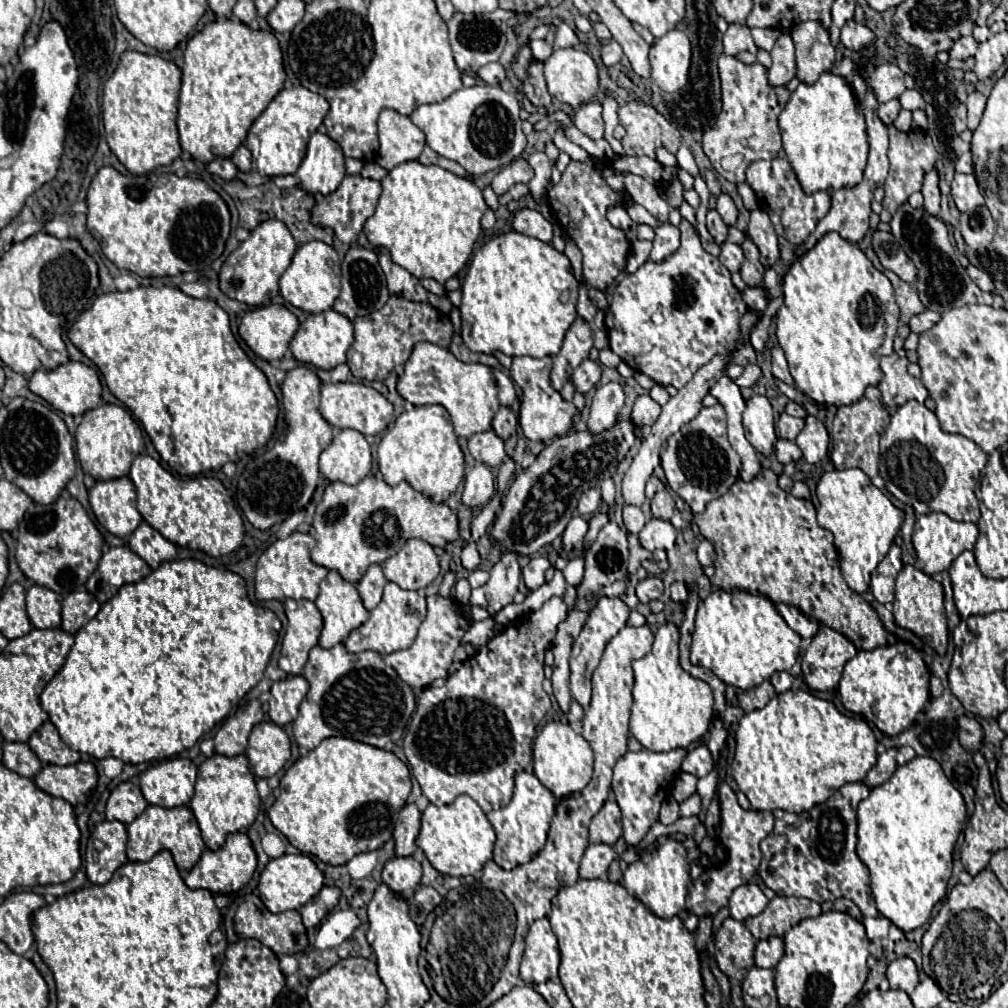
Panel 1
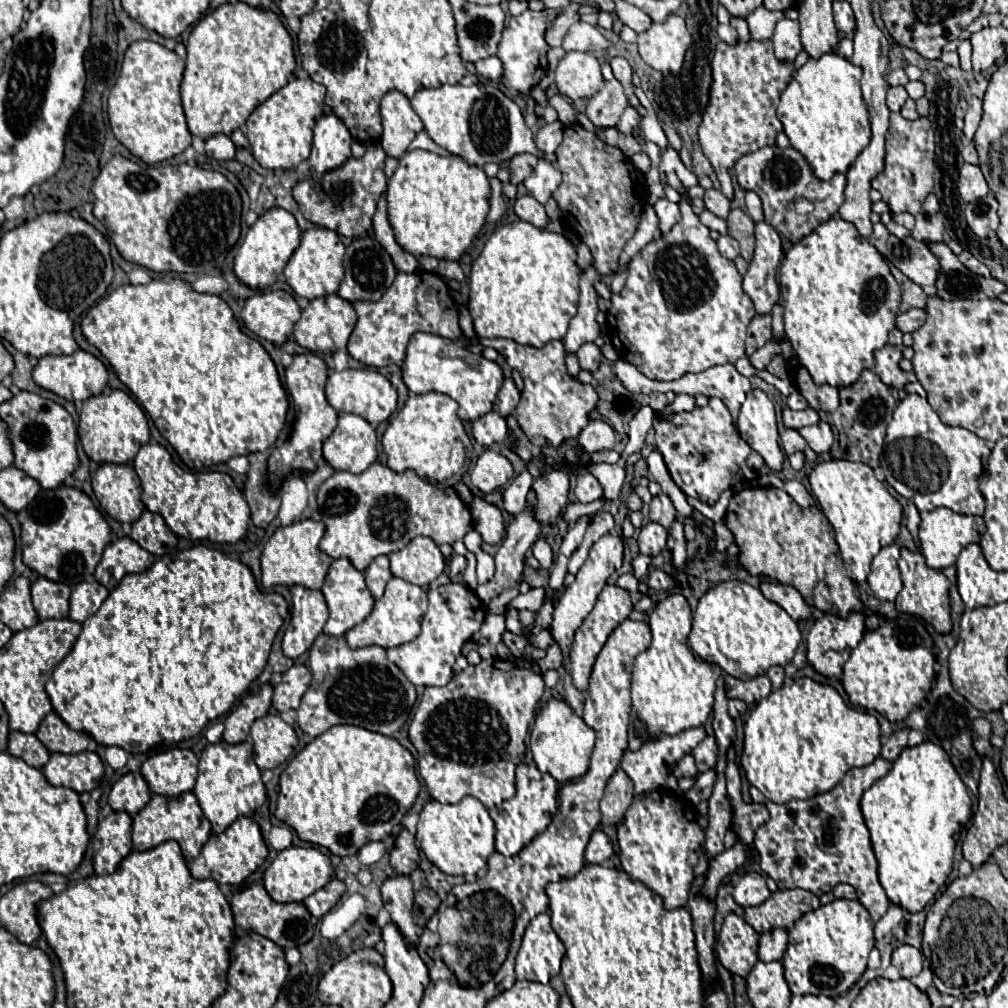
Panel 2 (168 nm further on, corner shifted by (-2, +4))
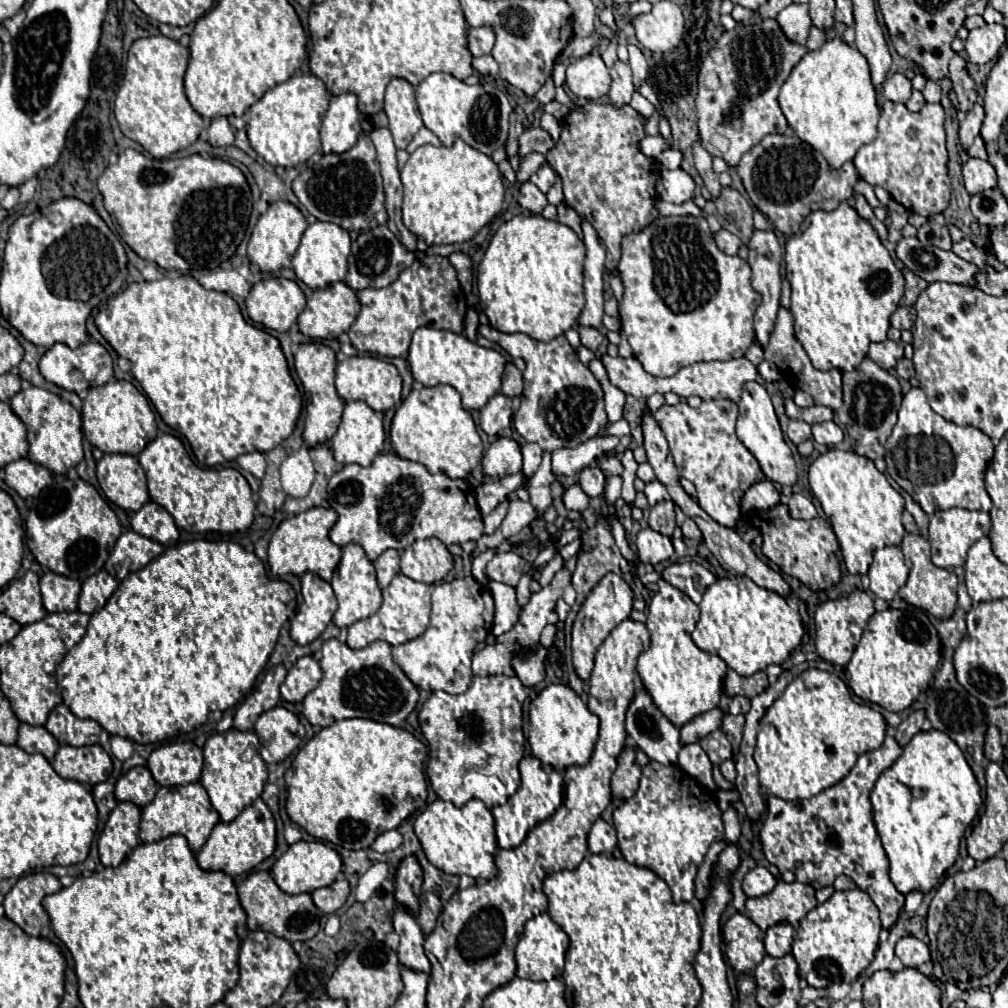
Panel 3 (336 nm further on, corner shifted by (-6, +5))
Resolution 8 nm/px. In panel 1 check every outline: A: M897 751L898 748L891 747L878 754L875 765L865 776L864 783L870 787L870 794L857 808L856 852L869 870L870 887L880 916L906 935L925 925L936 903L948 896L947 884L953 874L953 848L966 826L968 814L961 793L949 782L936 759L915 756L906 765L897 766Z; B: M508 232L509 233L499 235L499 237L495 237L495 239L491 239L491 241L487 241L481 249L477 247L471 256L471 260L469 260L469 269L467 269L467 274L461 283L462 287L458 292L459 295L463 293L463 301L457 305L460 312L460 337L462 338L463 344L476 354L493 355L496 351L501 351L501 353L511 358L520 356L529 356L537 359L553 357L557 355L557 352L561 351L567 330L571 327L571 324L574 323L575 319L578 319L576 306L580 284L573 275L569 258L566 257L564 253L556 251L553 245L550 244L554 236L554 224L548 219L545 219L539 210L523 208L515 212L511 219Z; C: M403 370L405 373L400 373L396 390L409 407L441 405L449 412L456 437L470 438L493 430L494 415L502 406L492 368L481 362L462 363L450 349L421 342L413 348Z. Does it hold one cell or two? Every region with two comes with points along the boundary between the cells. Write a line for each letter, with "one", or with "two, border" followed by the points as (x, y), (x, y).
A: two, border (898, 766), (884, 782), (870, 789)
B: two, border (509, 228), (529, 236), (549, 243)
C: one

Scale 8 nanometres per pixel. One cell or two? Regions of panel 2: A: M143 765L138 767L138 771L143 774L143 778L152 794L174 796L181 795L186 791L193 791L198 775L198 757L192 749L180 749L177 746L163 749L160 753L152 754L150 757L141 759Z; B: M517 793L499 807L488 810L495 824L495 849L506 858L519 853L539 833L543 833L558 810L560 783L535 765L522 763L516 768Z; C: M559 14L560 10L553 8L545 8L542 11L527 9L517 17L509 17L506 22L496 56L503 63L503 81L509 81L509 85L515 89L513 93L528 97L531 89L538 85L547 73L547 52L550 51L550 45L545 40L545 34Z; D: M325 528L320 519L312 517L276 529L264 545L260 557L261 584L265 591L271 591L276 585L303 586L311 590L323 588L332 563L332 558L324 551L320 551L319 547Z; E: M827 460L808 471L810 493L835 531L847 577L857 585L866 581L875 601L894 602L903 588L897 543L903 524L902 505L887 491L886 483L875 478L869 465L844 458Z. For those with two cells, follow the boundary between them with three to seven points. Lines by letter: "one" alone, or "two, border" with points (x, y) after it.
A: one
B: one
C: one
D: one
E: two, border (896, 542), (893, 541), (890, 544), (886, 544), (872, 558), (866, 580)

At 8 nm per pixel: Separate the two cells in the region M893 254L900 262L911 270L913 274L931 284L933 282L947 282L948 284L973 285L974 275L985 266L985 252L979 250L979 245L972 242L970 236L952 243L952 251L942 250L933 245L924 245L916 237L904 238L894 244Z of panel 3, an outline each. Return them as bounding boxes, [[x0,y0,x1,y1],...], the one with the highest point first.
[[952,236,985,268],[893,237,980,285]]

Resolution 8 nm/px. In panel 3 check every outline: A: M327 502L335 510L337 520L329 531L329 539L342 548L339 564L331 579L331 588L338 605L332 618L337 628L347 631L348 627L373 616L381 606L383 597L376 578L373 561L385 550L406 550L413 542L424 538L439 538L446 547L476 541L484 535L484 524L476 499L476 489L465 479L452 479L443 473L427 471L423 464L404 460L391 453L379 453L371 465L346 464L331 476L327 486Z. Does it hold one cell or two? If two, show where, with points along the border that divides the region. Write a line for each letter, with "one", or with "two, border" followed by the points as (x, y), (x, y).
A: two, border (342, 549), (348, 543), (357, 544), (371, 562)

